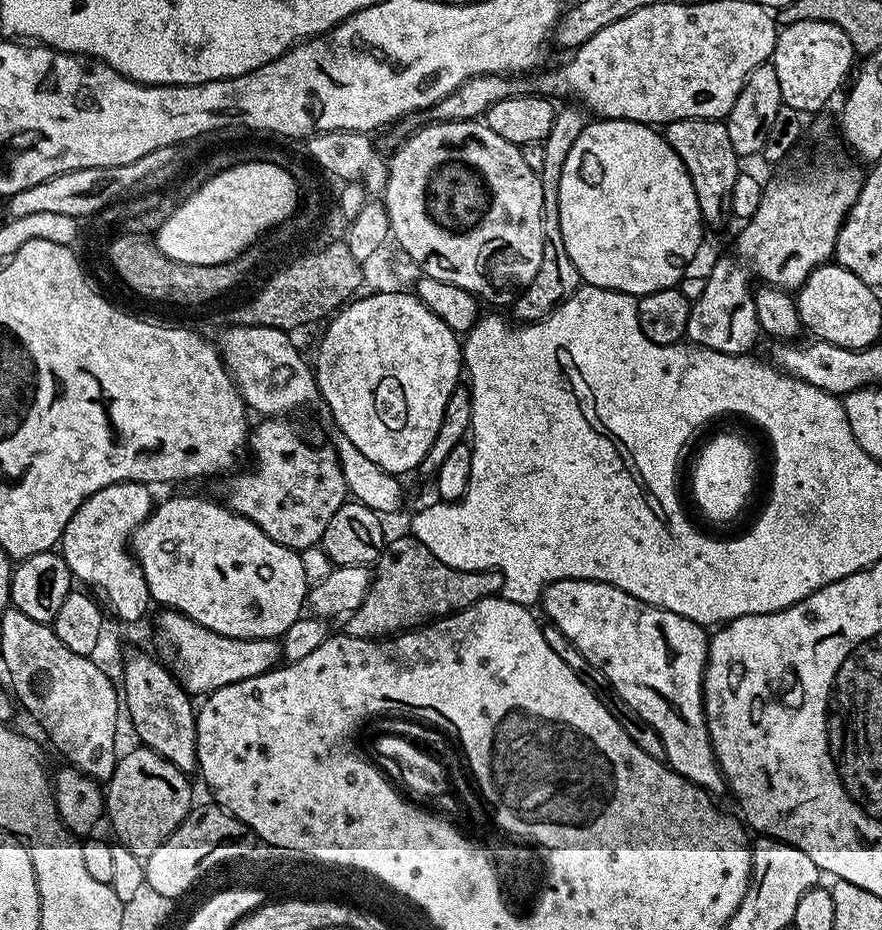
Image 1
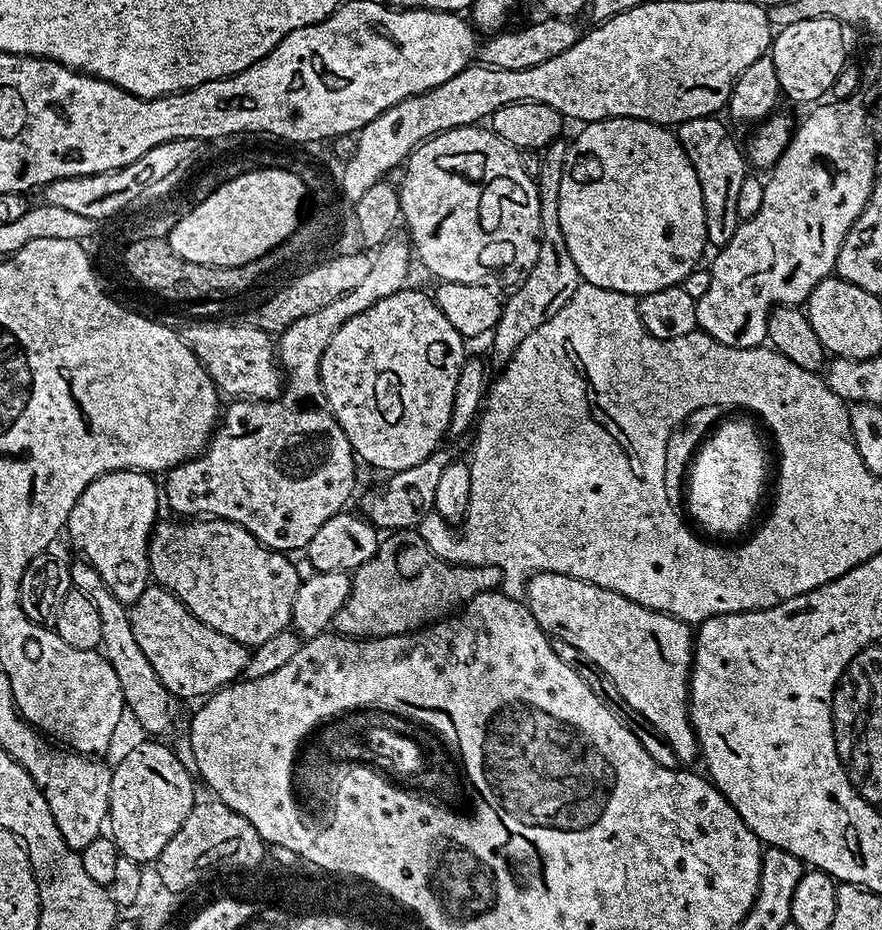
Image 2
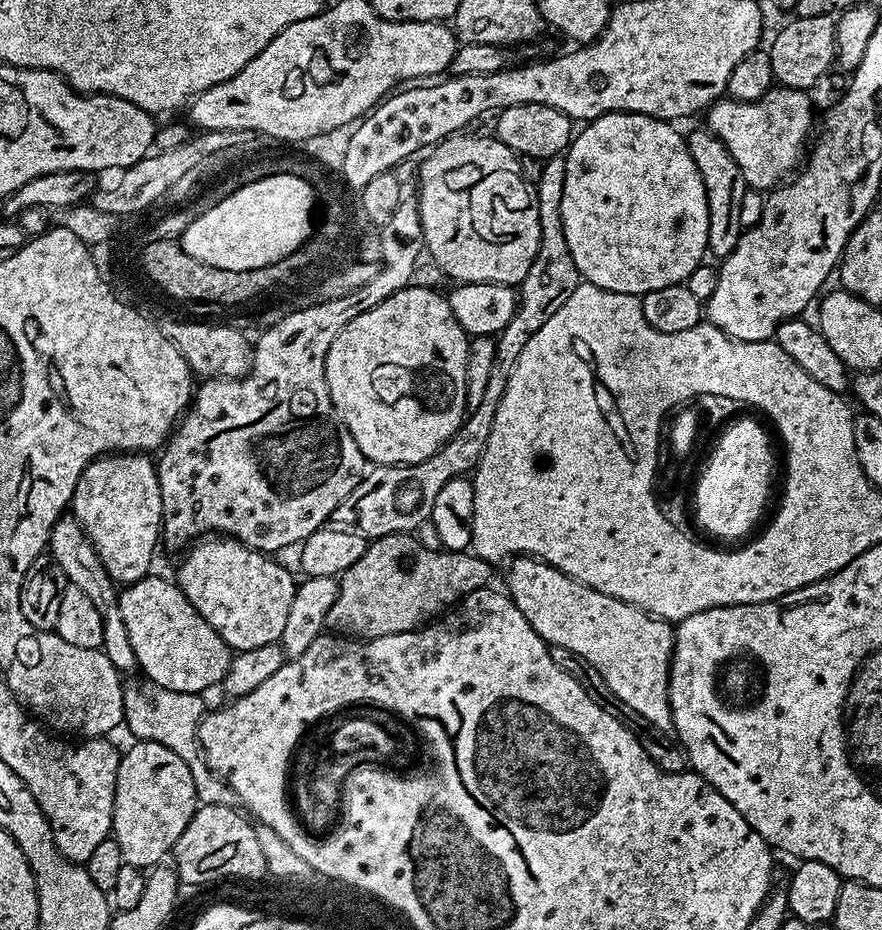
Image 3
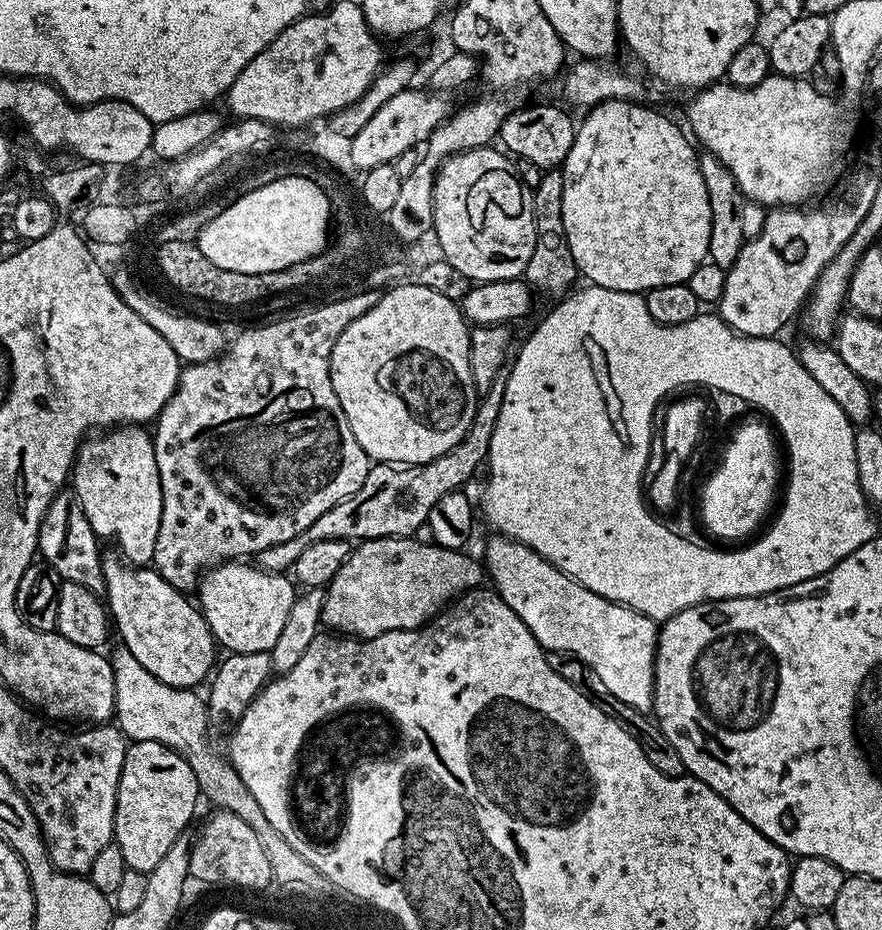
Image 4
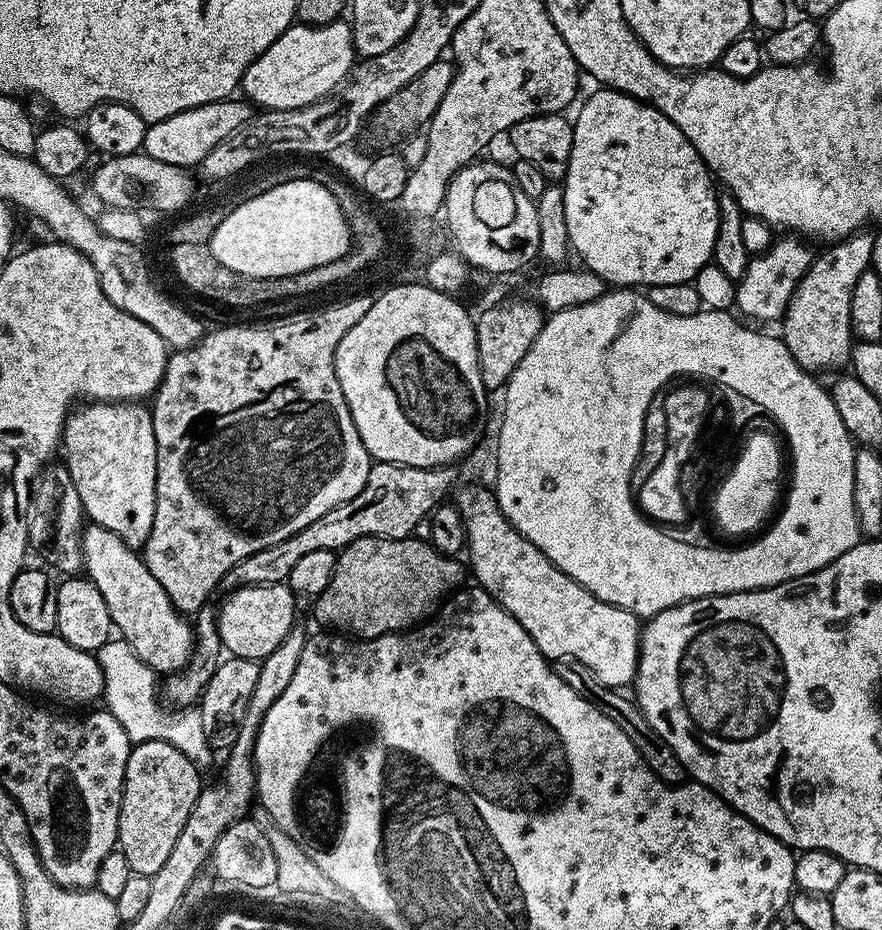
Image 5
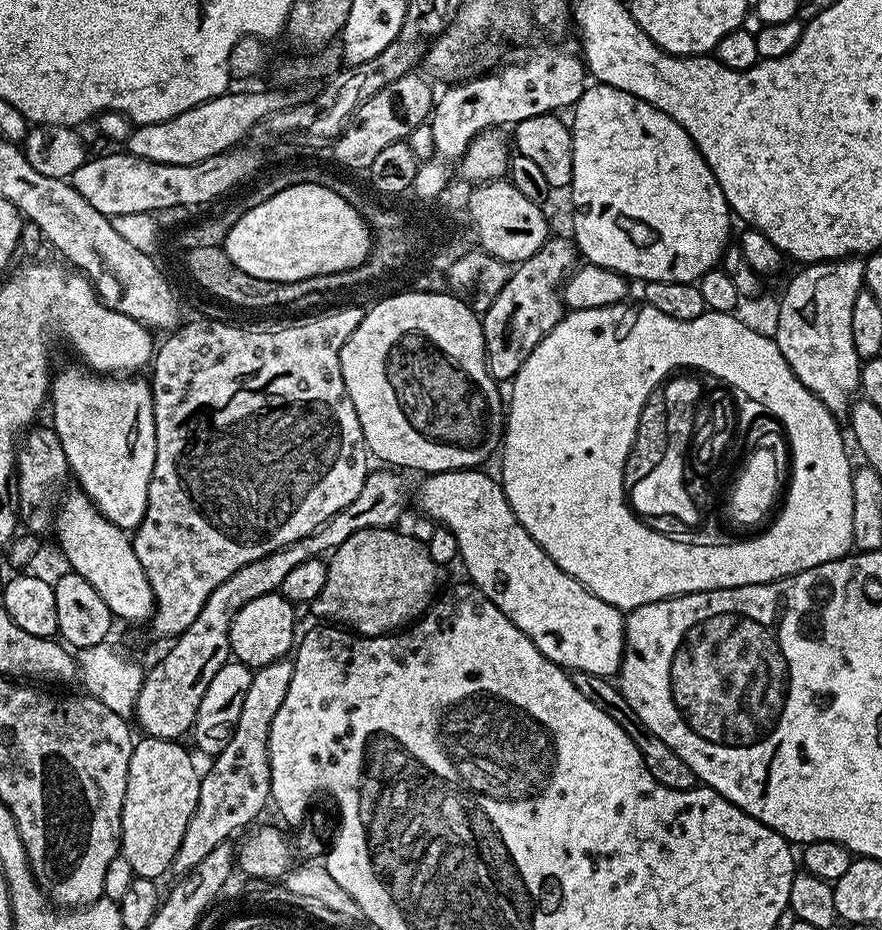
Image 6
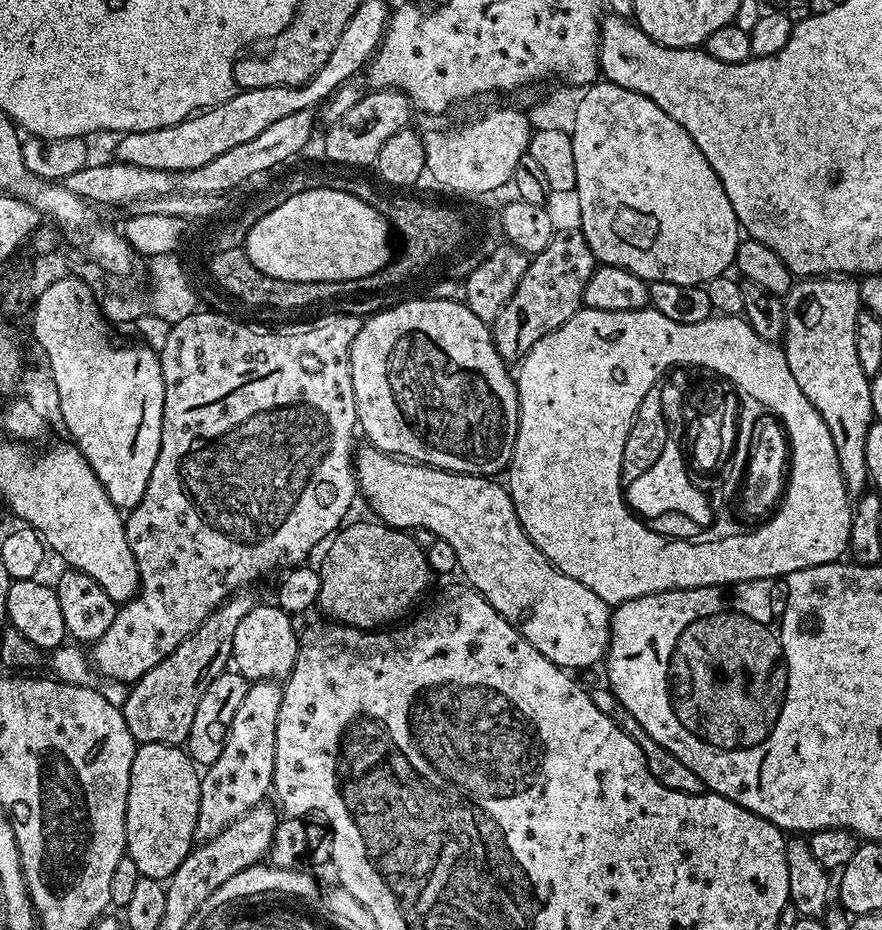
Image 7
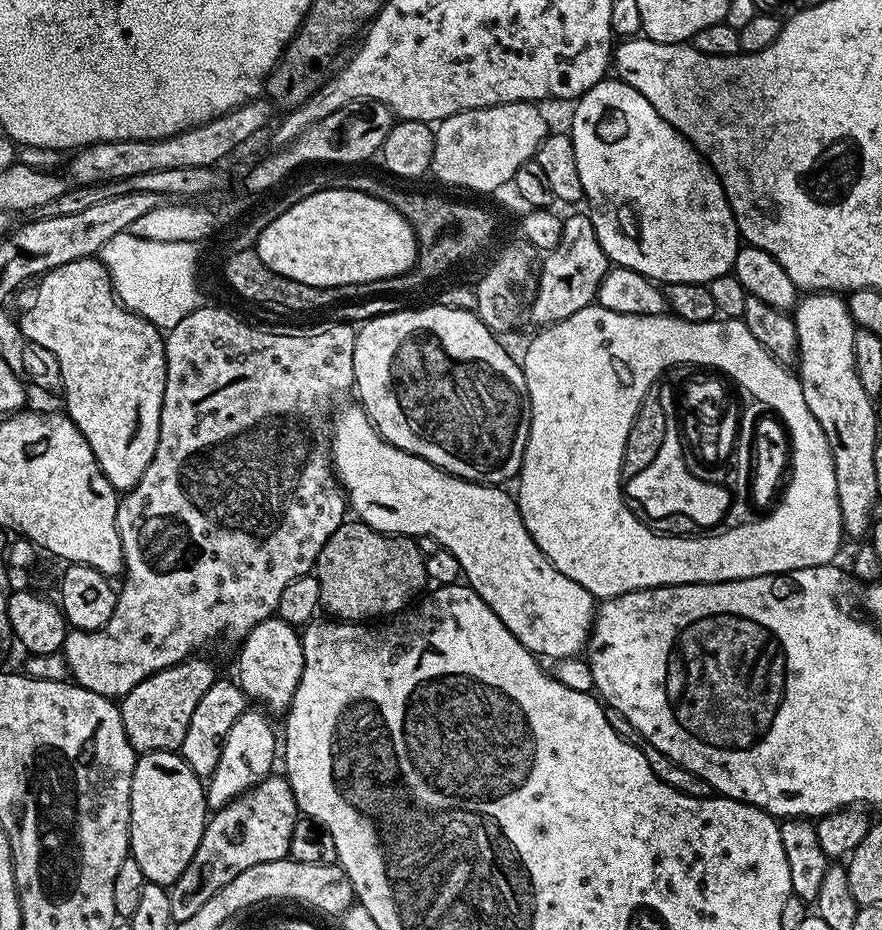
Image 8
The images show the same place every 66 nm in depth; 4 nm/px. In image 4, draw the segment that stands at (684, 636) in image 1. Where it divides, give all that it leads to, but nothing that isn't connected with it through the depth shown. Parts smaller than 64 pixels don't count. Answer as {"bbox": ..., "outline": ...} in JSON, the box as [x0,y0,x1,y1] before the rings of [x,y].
{"bbox":[482,534,657,713],"outline":[[[499,534],[493,537],[482,555],[487,575],[496,583],[494,588],[500,599],[526,622],[540,647],[548,652],[576,656],[593,668],[602,686],[614,698],[622,698],[622,702],[632,704],[639,712],[651,713],[657,621],[586,590],[586,586],[571,580],[530,546]]]}

